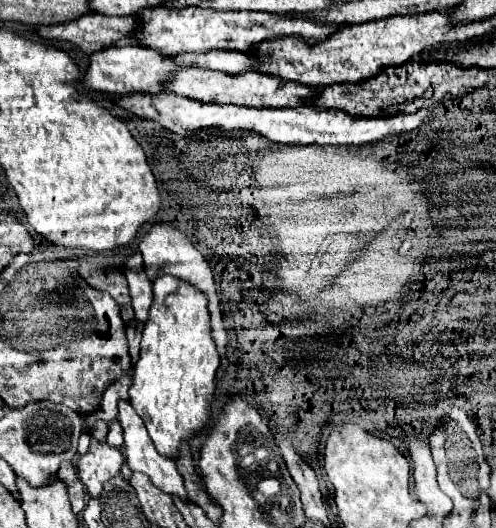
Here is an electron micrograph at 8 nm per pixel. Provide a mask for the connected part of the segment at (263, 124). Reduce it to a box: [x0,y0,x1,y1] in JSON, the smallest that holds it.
[113,93,427,145]

